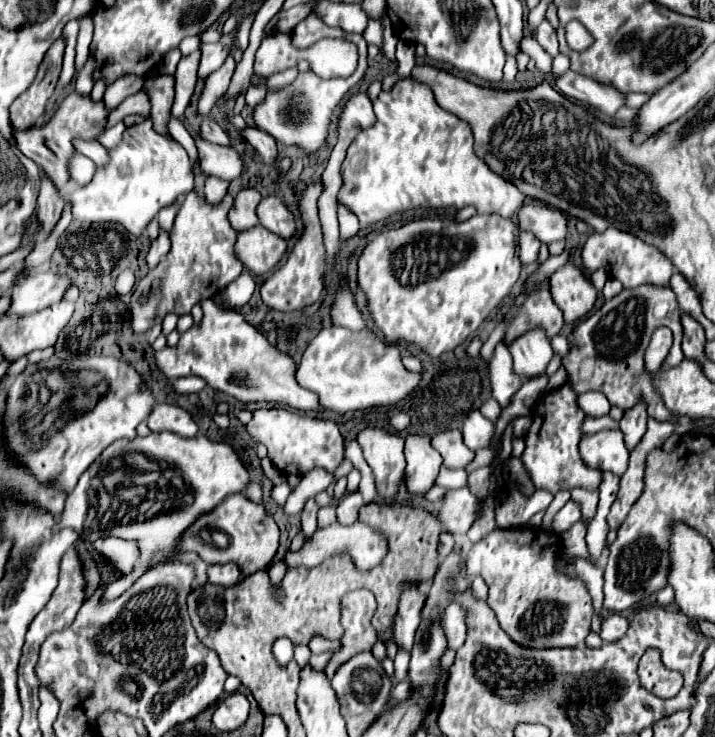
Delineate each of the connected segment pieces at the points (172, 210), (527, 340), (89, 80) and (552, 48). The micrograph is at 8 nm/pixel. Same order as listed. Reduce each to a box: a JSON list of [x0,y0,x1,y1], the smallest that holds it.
[[157,200,181,232],[509,328,553,378],[75,50,95,94],[537,20,559,58]]

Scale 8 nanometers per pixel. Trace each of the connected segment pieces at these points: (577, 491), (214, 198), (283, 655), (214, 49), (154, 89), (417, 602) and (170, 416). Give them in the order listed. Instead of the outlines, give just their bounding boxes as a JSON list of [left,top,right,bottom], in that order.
[[571,488,599,526],[205,176,229,204],[273,638,293,666],[199,26,239,78],[142,76,175,134],[393,586,425,650],[147,404,199,438]]

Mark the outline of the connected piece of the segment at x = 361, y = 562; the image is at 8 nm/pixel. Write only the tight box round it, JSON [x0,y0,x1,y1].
[285,522,387,571]

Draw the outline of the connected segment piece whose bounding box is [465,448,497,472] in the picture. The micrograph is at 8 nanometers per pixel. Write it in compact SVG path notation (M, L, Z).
M481 448L475 452L475 462L471 462L465 470L471 472L473 468L479 468L479 466L489 466L493 460L495 460L497 452L493 452L493 448Z

